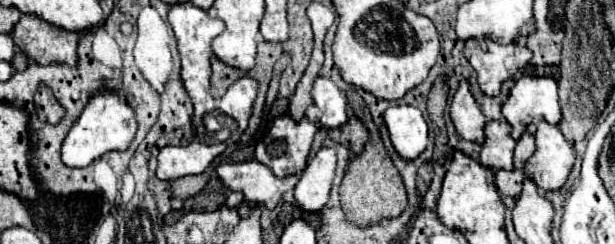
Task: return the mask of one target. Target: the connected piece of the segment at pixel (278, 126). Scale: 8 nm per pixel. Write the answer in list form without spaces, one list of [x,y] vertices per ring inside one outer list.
[[[288,114],[278,116],[262,138],[262,158],[260,142],[256,144],[256,160],[266,164],[278,178],[296,174],[306,168],[314,134],[316,126],[308,118],[292,120]]]

